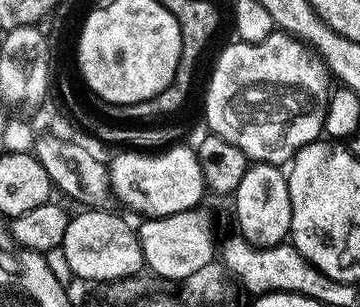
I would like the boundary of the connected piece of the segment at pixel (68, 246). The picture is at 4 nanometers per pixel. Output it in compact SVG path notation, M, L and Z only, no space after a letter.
M79 210L71 216L61 245L63 260L75 276L83 280L96 280L103 284L106 280L123 280L144 271L143 255L139 245L139 233L130 228L121 217L107 210Z

